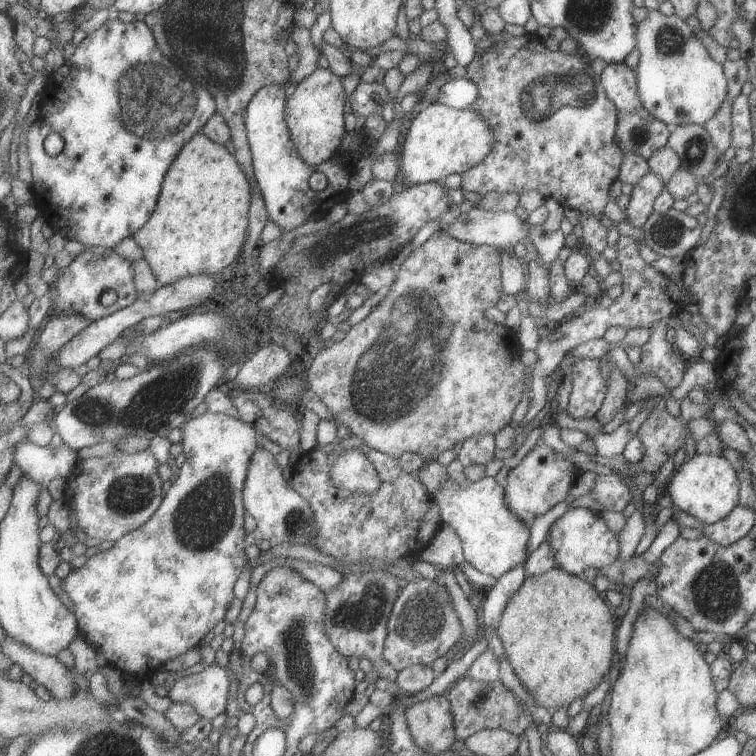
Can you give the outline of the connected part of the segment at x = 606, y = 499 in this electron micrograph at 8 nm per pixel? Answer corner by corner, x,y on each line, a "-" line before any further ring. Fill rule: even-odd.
617,472
607,475
597,475
595,485
589,491
601,506
605,506
605,510
614,510
621,512
625,505
632,498
630,490
625,487
623,479

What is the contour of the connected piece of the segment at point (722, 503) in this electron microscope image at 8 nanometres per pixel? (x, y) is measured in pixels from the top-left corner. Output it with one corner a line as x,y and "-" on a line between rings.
693,455
671,475
665,492
675,507
694,516
703,526
725,518
738,504
736,472
721,455

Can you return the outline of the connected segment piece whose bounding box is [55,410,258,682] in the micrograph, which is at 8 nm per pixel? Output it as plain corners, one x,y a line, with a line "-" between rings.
206,410
189,420
185,426
183,440
183,453
185,454
185,463
180,470
176,471
178,477
172,483
171,488
166,492
164,501
160,509
138,529
129,532
123,538
120,538
113,547
106,551
99,551
97,554
87,559
87,562
79,568
72,569
69,574
60,581
55,582
56,589
62,589
72,600
75,606
75,614
84,639
97,651
103,653
108,664
133,679
139,679
140,682
149,681
157,672
162,670
163,664
169,660
175,660
177,656
183,656
191,648
200,647
201,642
209,632
215,630
215,626
225,621
225,616
229,615
228,610
236,597
236,582
241,578
244,570
248,566
247,544
245,544
245,511
244,488
248,480
249,465
252,462
252,456
256,452
257,429
253,424
245,422
241,418
235,418
223,413
214,413

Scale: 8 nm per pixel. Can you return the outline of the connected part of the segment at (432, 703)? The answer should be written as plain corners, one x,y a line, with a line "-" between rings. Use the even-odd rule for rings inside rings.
447,692
434,695
406,711
413,738
425,753
450,751
459,739

